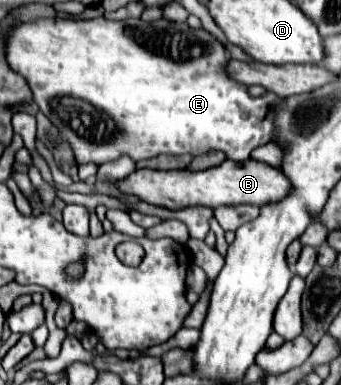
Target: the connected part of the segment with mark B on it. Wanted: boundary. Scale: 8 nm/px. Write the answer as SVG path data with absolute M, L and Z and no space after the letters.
M224 161L222 165L206 171L152 171L140 169L134 171L124 181L116 183L124 193L136 195L138 199L160 205L172 211L186 209L186 207L236 207L236 205L256 205L264 207L270 203L278 203L292 193L292 183L282 173L282 169L266 165L262 161L242 161L234 165L232 161Z

